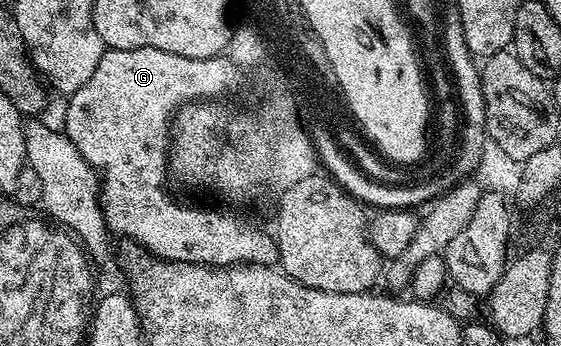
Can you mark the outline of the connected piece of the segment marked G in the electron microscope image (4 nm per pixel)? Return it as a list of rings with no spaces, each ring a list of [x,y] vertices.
[[[108,48],[102,54],[98,62],[98,70],[94,70],[94,75],[90,77],[90,82],[82,86],[78,91],[71,93],[67,97],[68,109],[66,110],[66,128],[64,135],[78,146],[82,158],[100,177],[100,207],[105,214],[107,221],[111,221],[111,229],[114,237],[129,236],[133,245],[139,246],[143,251],[153,255],[158,260],[173,260],[174,262],[184,262],[186,264],[206,264],[213,268],[231,268],[238,264],[271,264],[277,263],[276,241],[271,231],[263,232],[256,224],[248,224],[232,212],[219,212],[216,208],[187,208],[184,204],[172,200],[170,193],[164,189],[164,183],[170,175],[170,129],[174,124],[174,117],[185,104],[195,102],[201,98],[210,98],[213,92],[223,91],[229,88],[236,80],[236,70],[232,64],[224,63],[215,56],[210,58],[182,58],[182,54],[166,54],[166,50],[154,50],[153,48],[135,48],[134,50],[118,50]]]

